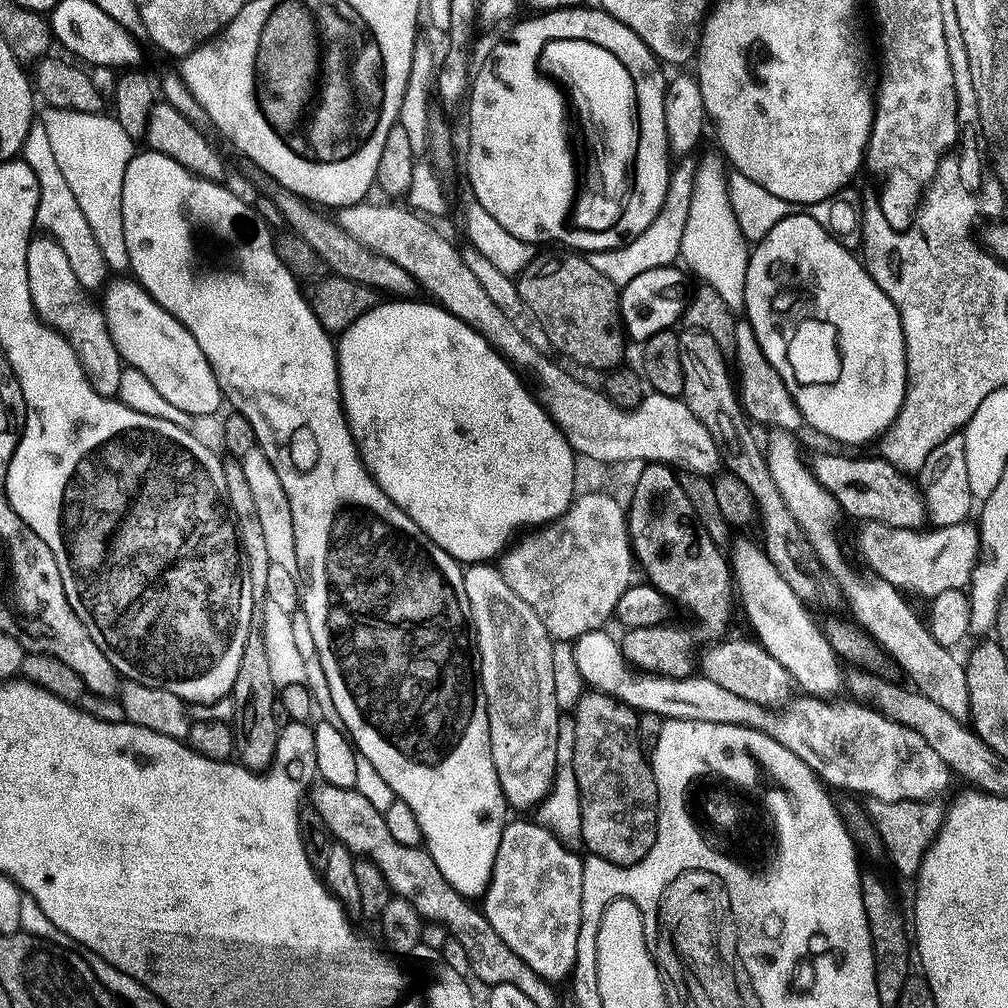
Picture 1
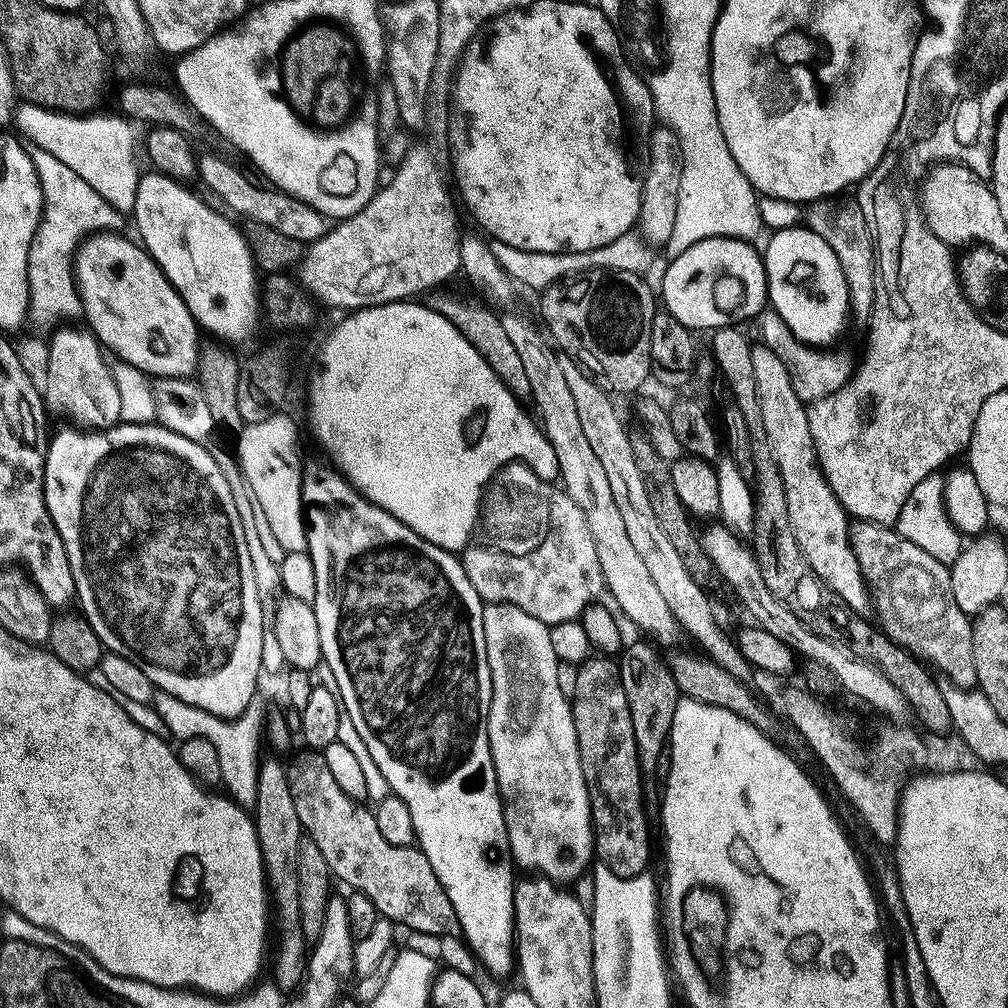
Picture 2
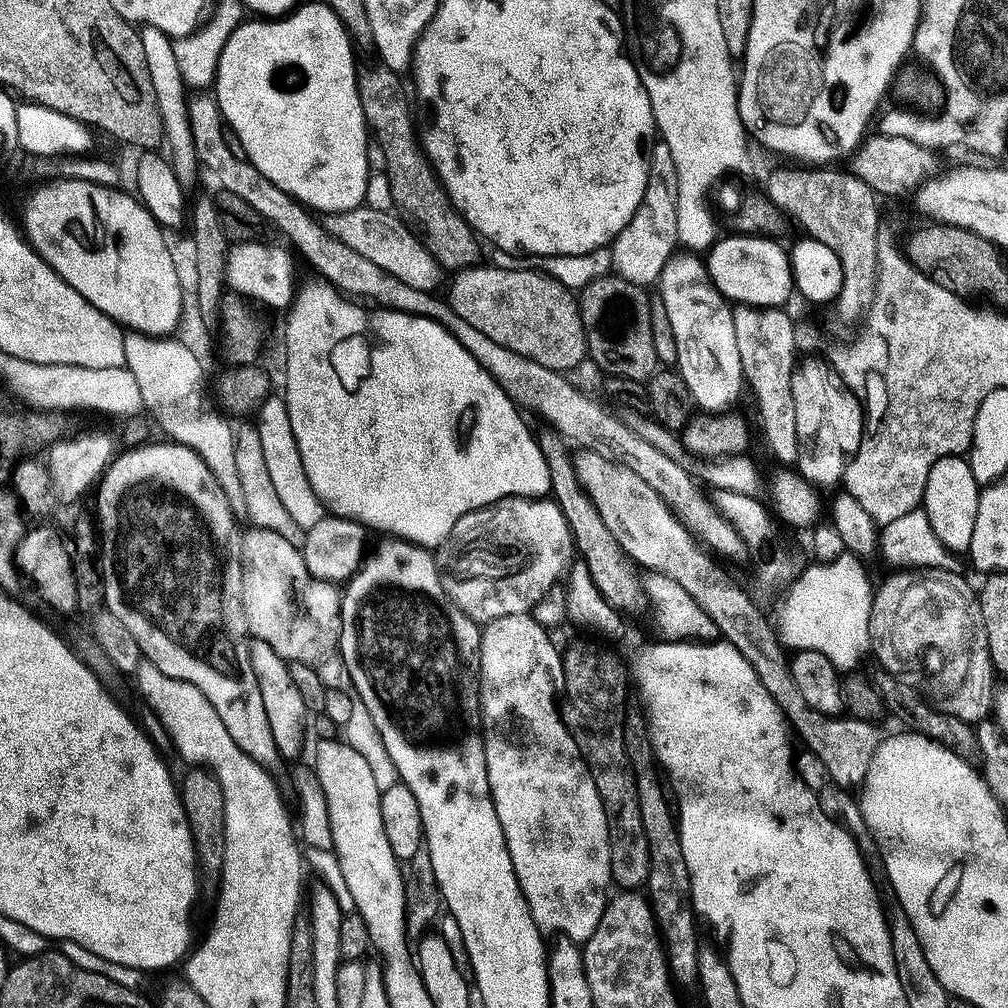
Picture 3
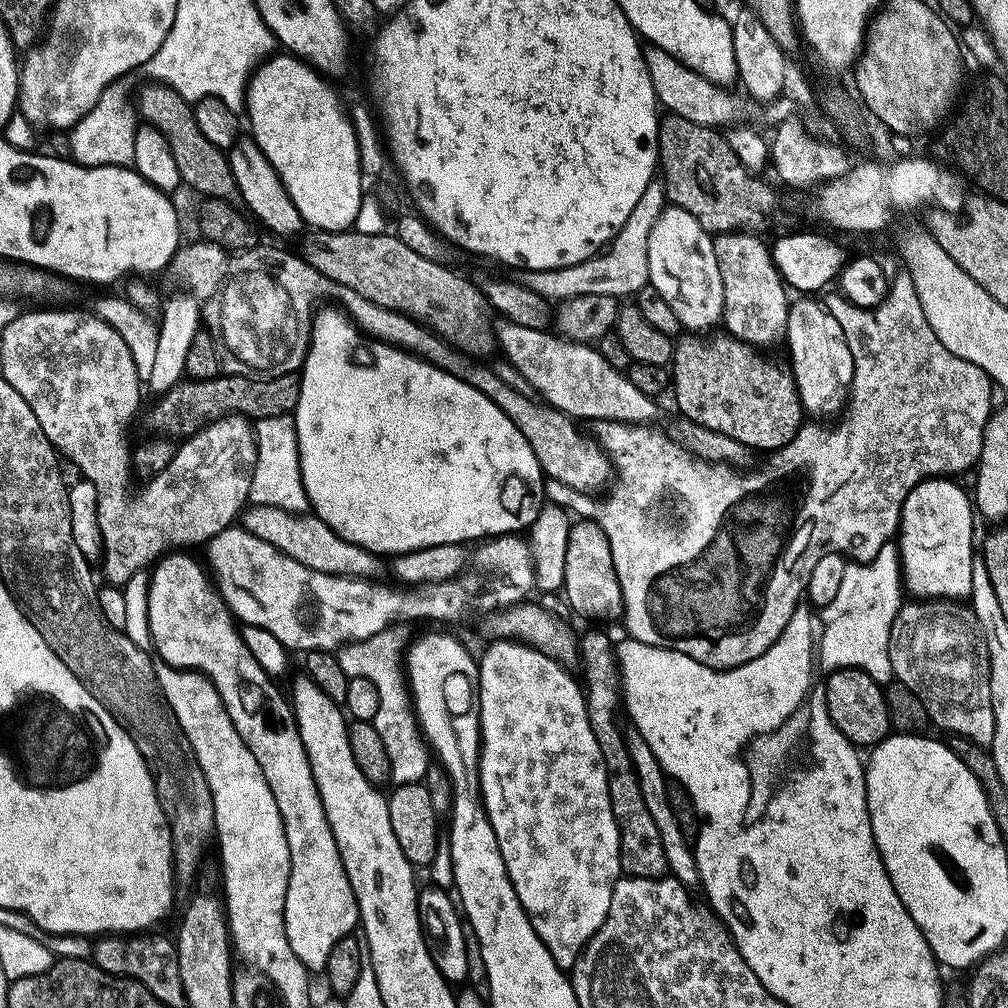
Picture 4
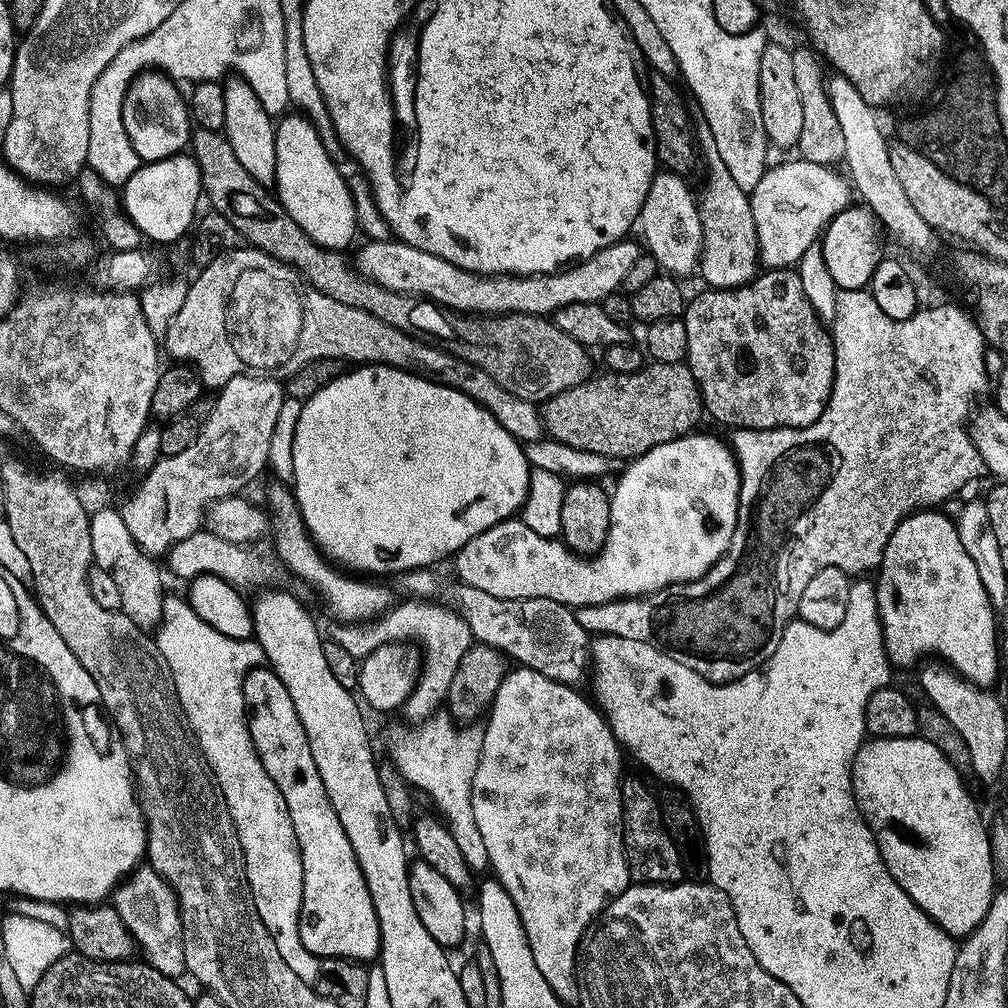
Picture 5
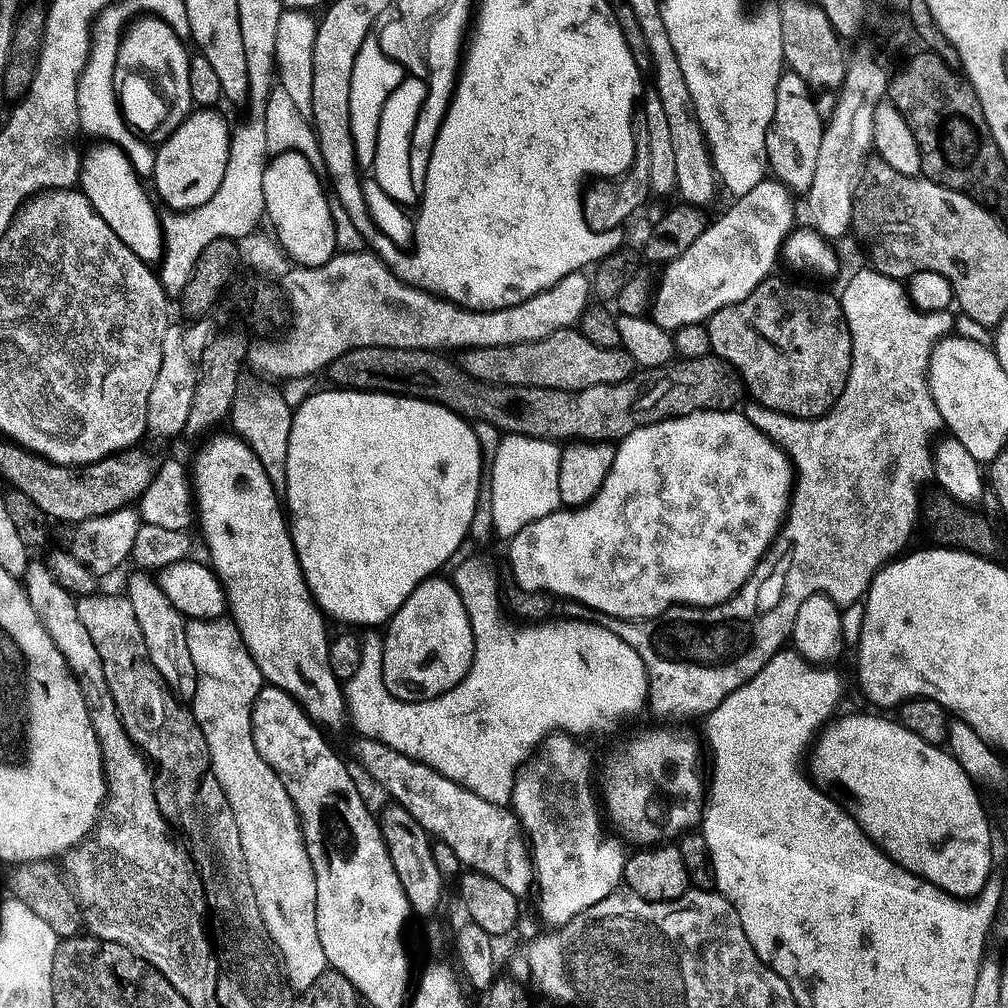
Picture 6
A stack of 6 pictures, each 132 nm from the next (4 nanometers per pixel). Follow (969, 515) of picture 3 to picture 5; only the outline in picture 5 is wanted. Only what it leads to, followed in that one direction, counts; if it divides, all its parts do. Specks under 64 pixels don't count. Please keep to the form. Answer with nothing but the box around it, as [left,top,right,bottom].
[875,510,1000,690]

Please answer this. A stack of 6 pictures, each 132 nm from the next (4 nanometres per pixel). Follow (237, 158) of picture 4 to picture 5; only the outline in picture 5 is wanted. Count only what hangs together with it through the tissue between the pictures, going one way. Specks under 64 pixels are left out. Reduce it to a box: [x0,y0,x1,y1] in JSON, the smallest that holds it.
[223,78,278,190]

